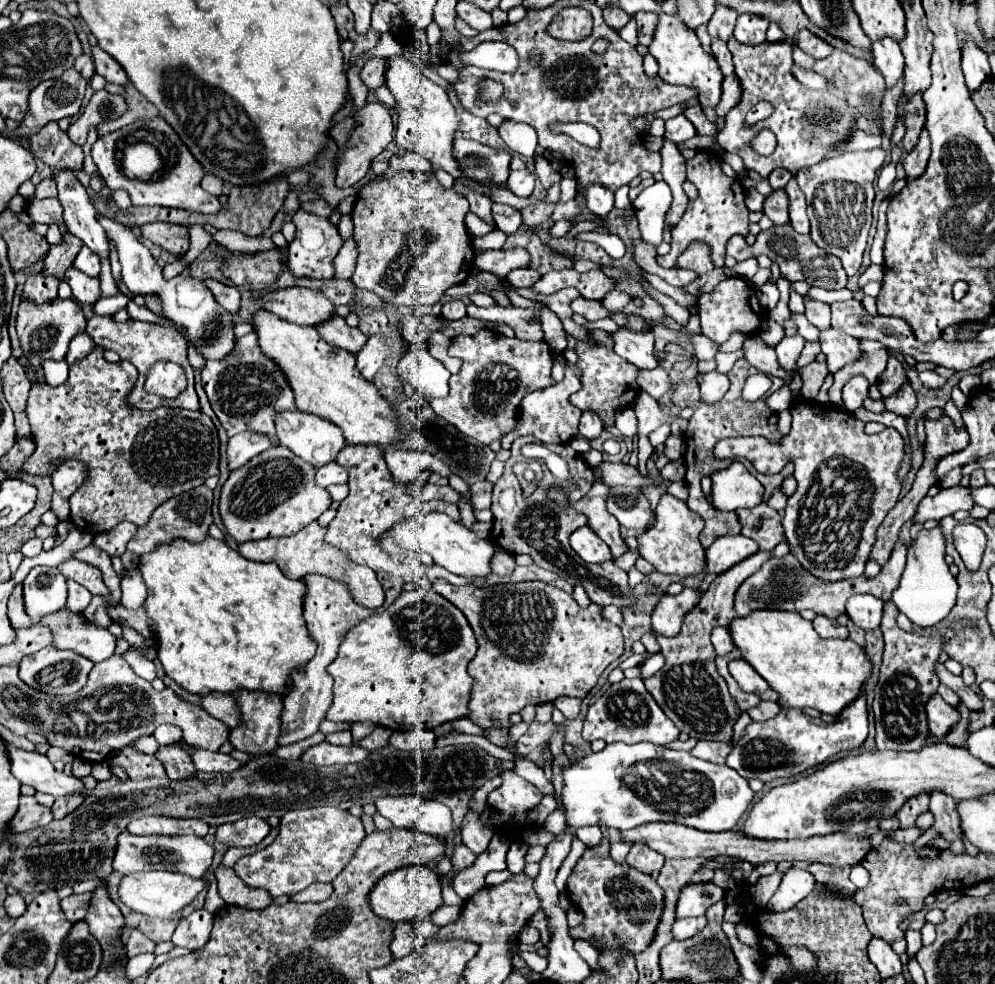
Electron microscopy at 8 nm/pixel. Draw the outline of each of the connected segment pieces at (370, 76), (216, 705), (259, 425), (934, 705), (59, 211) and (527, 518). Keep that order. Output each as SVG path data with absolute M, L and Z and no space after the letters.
M371 57L365 61L365 67L361 69L361 79L369 89L377 89L385 85L385 69L387 69L387 59Z
M207 695L201 699L201 705L209 715L223 721L229 729L235 729L241 723L241 711L235 703L235 697L231 695Z
M255 331L239 339L235 355L229 355L223 361L207 361L205 369L201 371L201 379L209 403L229 437L251 429L255 433L269 437L273 445L279 445L275 433L275 415L281 411L299 411L295 407L293 389L287 377L273 359L261 353Z
M931 695L927 699L925 711L927 711L929 731L939 739L943 739L943 735L947 735L947 731L955 725L955 719L959 719L959 711L949 703L945 703L943 699L939 699L939 695Z
M57 197L53 199L37 199L33 203L27 205L27 215L37 221L37 223L45 223L45 225L59 225L59 231L65 233L67 231L67 223L63 219L63 207L59 203Z
M519 437L513 443L511 459L505 463L505 473L495 483L495 489L493 489L493 505L491 505L491 511L495 515L493 535L491 535L493 543L497 543L499 547L503 547L505 551L509 551L513 555L517 555L517 553L529 555L535 561L535 565L557 573L559 577L563 577L571 585L577 585L577 583L583 585L589 599L601 607L607 607L607 605L615 605L619 609L631 607L635 601L633 601L633 593L629 587L627 571L619 569L613 561L607 561L601 565L591 565L591 563L583 563L579 557L575 557L575 551L569 545L569 535L573 531L577 531L579 527L587 525L587 517L575 509L563 509L547 499L545 491L547 491L547 487L551 487L555 483L555 481L551 481L551 475L549 473L545 475L545 479L541 481L537 491L531 493L531 497L525 499L521 495L521 487L519 487L519 481L513 473L513 465L517 461L523 461L521 447L525 443L539 443L539 441Z

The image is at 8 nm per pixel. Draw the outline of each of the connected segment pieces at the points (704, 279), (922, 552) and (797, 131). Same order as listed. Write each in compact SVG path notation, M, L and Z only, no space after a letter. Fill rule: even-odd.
M721 267L721 269L713 269L711 273L699 275L699 277L697 277L693 283L685 285L683 289L685 289L687 293L691 293L693 297L699 297L699 295L703 295L703 293L711 291L711 287L715 287L719 281L727 279L729 275L731 275L731 273L729 273L729 269L727 269L727 267Z
M939 525L931 531L919 531L917 539L909 545L907 565L899 589L893 593L891 601L903 615L907 615L919 627L937 625L953 609L957 601L957 579L951 575L949 565L945 563L945 537Z
M735 37L729 39L729 51L735 63L735 75L741 81L743 95L737 107L733 107L725 117L725 127L717 133L717 143L723 151L735 153L743 159L745 167L757 171L761 177L769 177L769 173L777 167L791 171L793 175L803 169L819 163L825 153L841 143L845 143L855 129L855 119L859 117L859 109L849 103L839 103L833 93L817 93L803 87L791 73L793 67L793 45L787 41L781 43L761 43L761 45L743 45ZM759 101L769 101L775 107L775 113L755 127L745 125L747 111ZM769 129L777 137L777 149L773 155L763 157L757 155L751 147L751 141L759 135L759 131Z

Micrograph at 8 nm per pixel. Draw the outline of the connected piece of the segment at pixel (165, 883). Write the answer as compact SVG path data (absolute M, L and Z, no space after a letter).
M143 871L143 873L131 873L123 877L119 885L119 899L131 907L133 911L139 911L143 915L151 917L171 917L173 913L187 907L203 889L203 879L195 879L185 873L169 873L169 871Z

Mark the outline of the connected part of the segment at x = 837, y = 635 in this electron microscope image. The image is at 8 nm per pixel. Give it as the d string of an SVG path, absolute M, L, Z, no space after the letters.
M815 615L813 629L825 639L847 639L849 637L847 627L839 625L835 619L829 619L829 617L823 617L823 615Z

